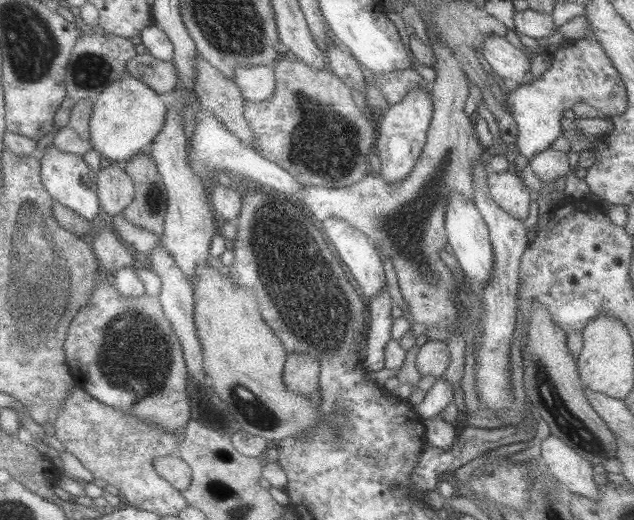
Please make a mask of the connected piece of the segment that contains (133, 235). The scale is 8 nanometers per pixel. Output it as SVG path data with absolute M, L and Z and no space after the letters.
M123 213L113 216L113 230L138 256L147 256L158 244L162 244L160 236L151 231L142 229L126 219Z

